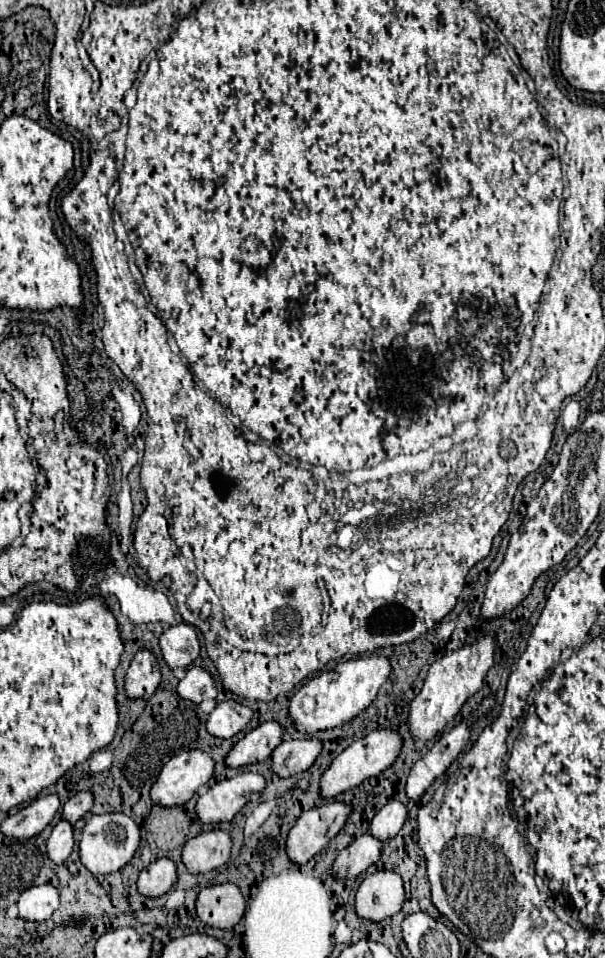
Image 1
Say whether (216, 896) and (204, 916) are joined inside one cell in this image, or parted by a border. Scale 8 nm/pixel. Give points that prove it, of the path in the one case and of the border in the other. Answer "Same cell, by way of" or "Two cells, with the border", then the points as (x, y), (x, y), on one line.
Same cell, by way of (209, 905)

